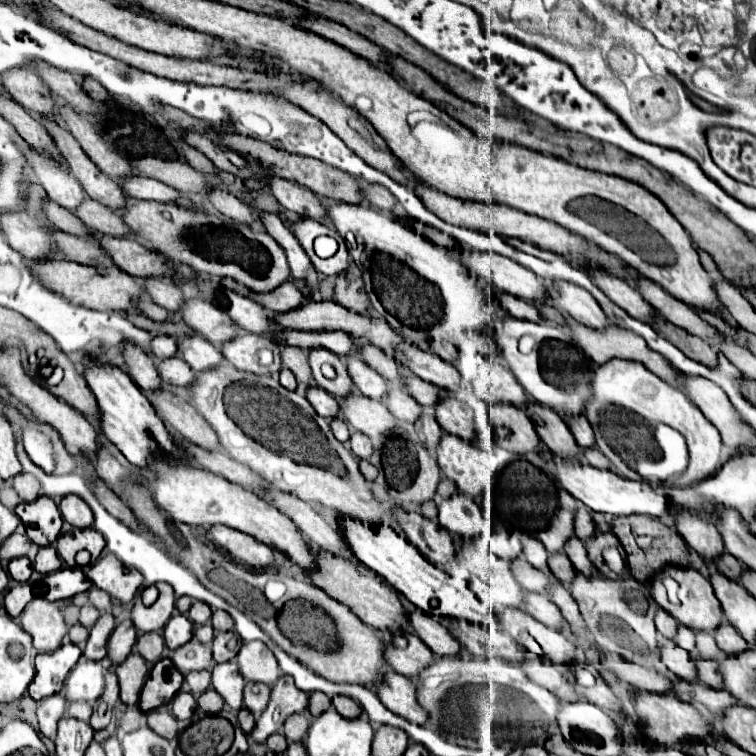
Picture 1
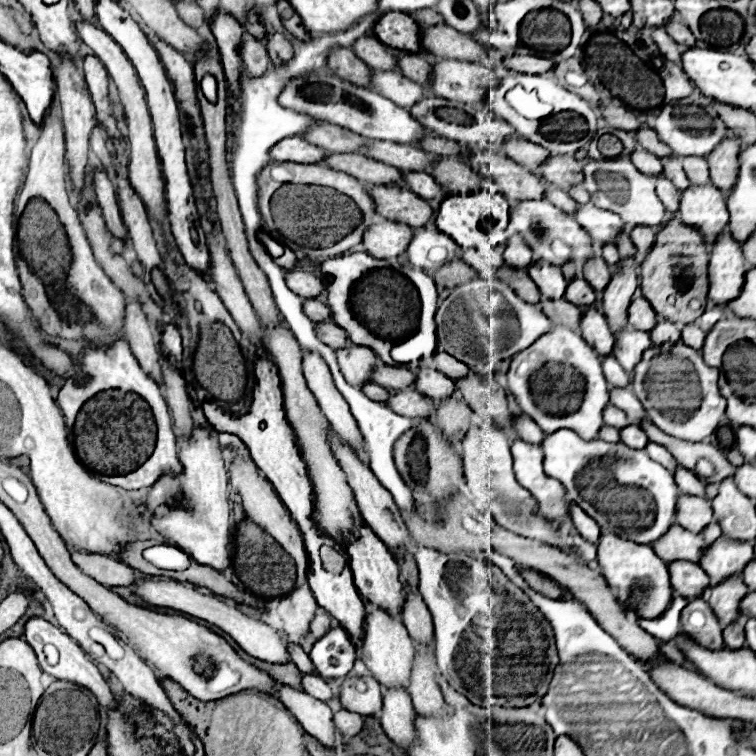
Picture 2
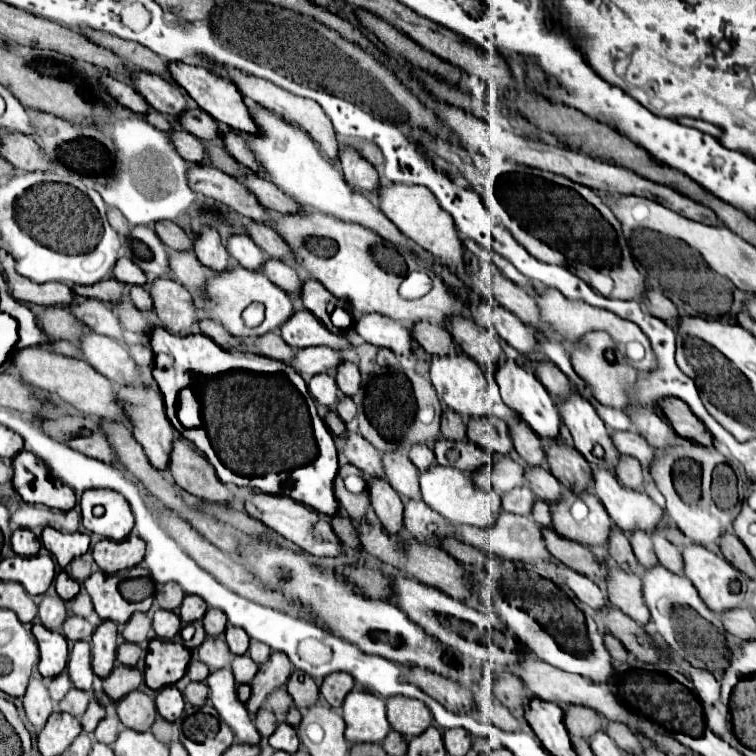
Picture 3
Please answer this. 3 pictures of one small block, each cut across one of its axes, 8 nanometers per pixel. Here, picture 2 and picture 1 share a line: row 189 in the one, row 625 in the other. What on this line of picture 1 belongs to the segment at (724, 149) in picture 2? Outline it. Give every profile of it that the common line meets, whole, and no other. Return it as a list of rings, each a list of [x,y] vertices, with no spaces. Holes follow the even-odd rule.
[[[726,620],[714,630],[714,638],[716,638],[718,648],[724,650],[726,654],[738,654],[738,652],[750,648],[748,642],[738,634],[738,630],[732,628],[732,624]]]

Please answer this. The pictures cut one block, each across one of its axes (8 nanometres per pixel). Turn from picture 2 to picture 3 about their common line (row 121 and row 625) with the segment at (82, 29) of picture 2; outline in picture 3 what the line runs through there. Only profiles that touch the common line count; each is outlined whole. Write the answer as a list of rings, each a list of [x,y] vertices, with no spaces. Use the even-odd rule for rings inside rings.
[[[136,612],[124,626],[122,630],[122,636],[126,642],[134,642],[134,644],[140,644],[146,640],[148,636],[148,630],[152,628],[152,620],[148,620],[146,614],[142,612]]]

